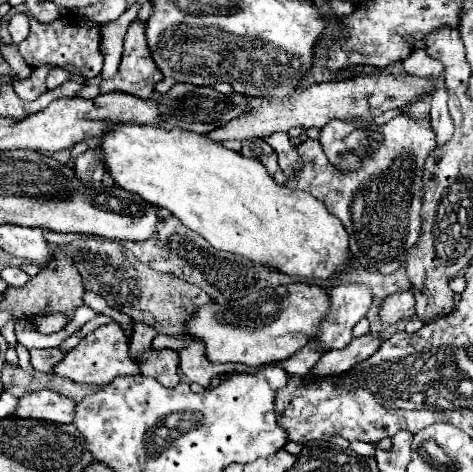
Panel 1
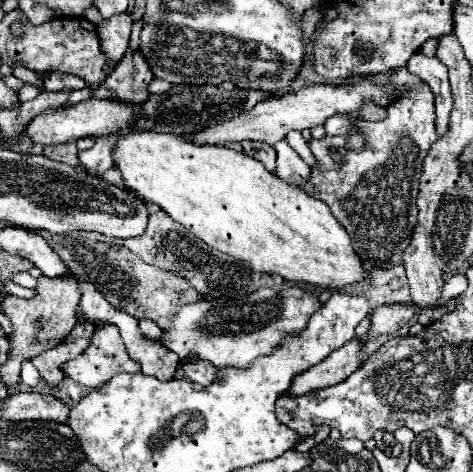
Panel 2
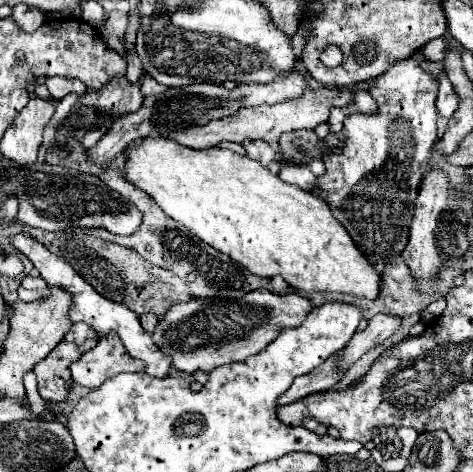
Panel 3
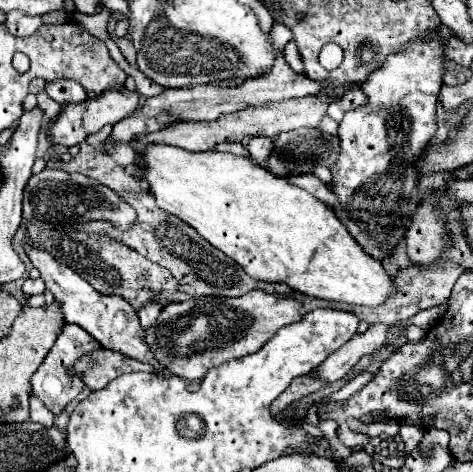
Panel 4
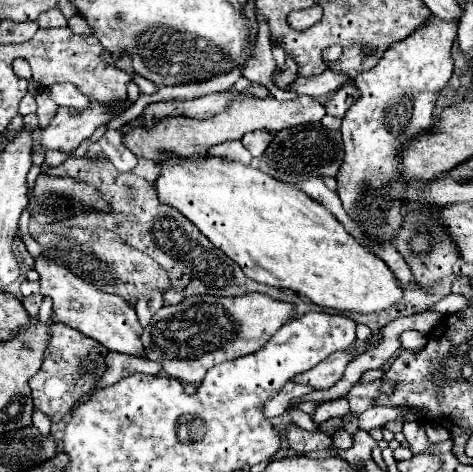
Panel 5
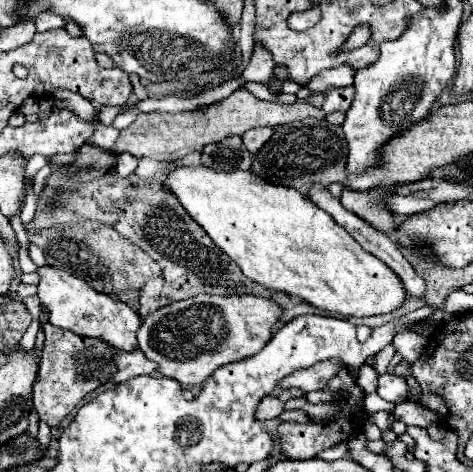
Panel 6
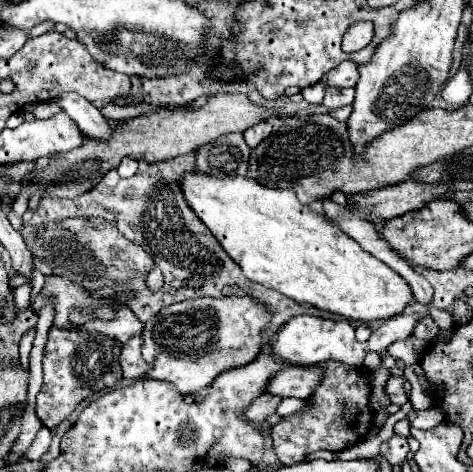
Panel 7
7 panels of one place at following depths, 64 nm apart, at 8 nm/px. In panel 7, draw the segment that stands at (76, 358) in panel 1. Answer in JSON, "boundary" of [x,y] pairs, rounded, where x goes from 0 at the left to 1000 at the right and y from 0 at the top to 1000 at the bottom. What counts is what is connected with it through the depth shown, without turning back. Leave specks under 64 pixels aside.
{"boundary":[[[296,712],[279,716],[258,737],[258,746],[249,754],[249,767],[258,775],[258,801],[266,801],[266,805],[292,805],[292,801],[300,801],[321,780],[300,758],[300,716]]]}

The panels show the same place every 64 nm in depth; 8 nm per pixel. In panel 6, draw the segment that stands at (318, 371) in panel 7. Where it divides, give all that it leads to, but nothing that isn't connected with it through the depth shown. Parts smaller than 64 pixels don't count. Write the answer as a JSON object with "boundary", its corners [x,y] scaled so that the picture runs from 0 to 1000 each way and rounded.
{"boundary":[[[685,763],[672,767],[647,784],[630,784],[605,801],[592,805],[592,822],[638,822],[643,835],[664,831],[664,826],[681,826],[693,818],[693,809],[715,792],[715,784],[727,771],[719,771],[719,763]]]}

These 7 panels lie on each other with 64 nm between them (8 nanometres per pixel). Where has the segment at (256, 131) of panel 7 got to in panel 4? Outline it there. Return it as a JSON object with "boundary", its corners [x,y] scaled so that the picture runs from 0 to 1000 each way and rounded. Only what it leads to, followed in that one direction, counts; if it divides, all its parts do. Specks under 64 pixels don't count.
{"boundary":[[[520,288],[512,297],[512,309],[529,322],[529,335],[541,339],[550,352],[562,347],[567,331],[575,326],[575,292],[562,292],[562,288]]]}

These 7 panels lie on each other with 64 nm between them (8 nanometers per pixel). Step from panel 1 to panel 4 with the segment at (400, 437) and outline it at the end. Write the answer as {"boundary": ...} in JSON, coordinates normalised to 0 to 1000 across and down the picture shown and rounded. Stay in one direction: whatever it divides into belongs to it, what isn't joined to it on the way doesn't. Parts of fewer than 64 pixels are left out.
{"boundary":[[[846,903],[846,924],[850,924],[850,936],[854,936],[854,958],[867,958],[884,945],[884,936],[892,932],[896,924],[896,911],[892,907],[879,907],[879,903]]]}

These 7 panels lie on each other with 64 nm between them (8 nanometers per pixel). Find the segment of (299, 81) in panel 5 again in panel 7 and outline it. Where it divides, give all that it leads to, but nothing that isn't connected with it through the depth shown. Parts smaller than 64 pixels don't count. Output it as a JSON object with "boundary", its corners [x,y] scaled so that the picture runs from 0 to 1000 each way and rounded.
{"boundary":[[[727,127],[710,144],[702,144],[702,153],[685,157],[685,169],[677,174],[702,186],[744,186],[753,169],[757,169],[757,140],[744,127]]]}

